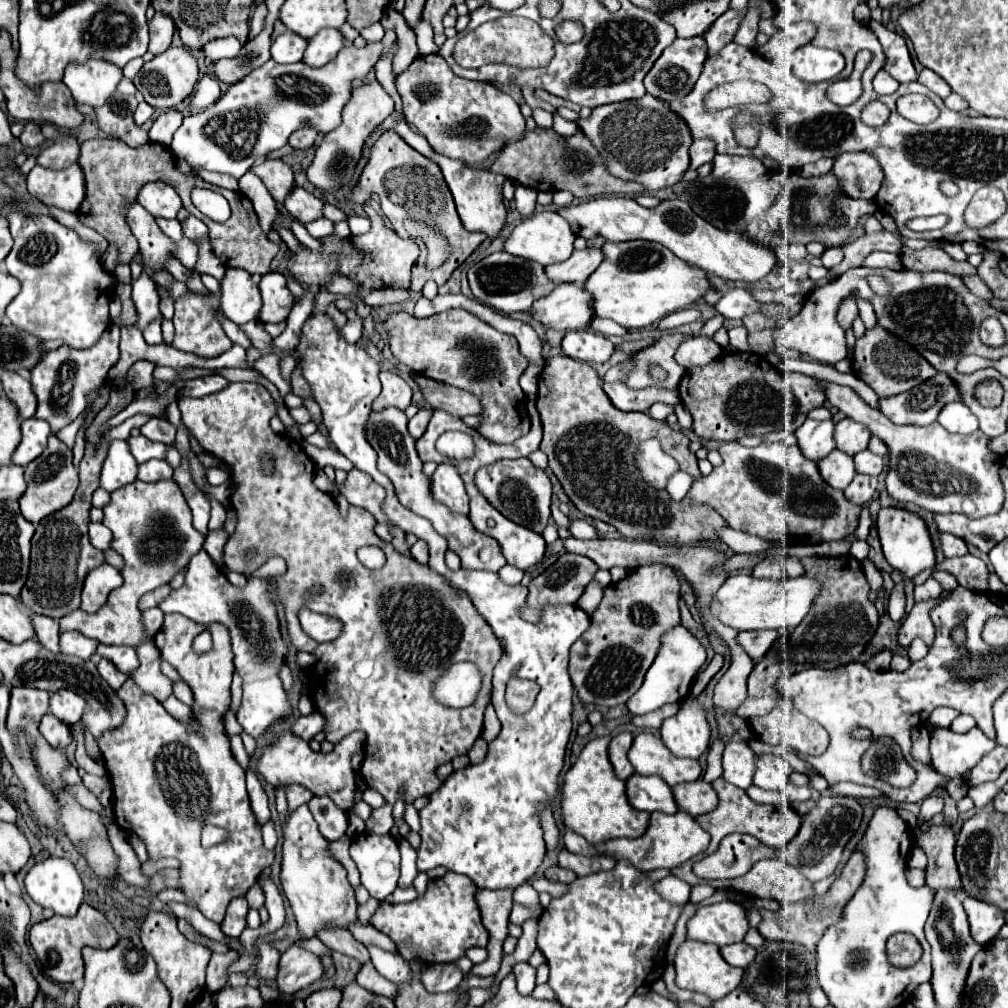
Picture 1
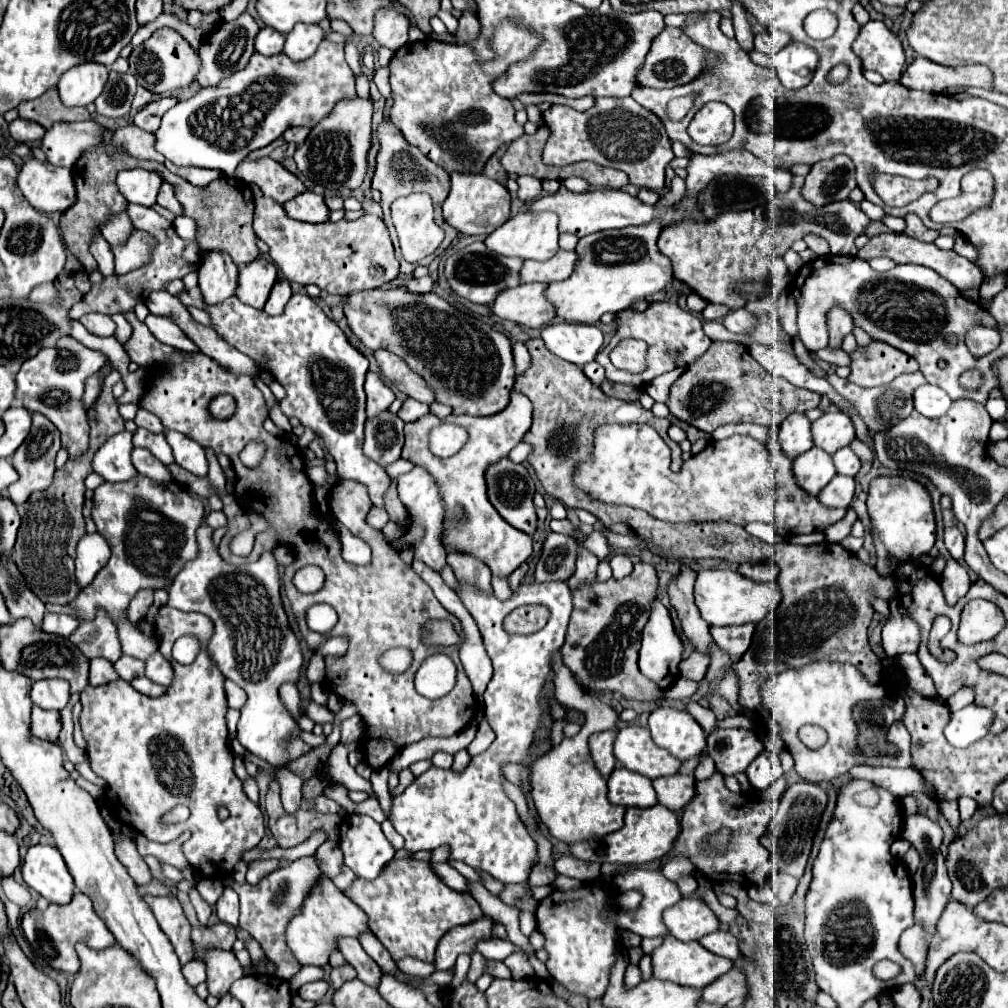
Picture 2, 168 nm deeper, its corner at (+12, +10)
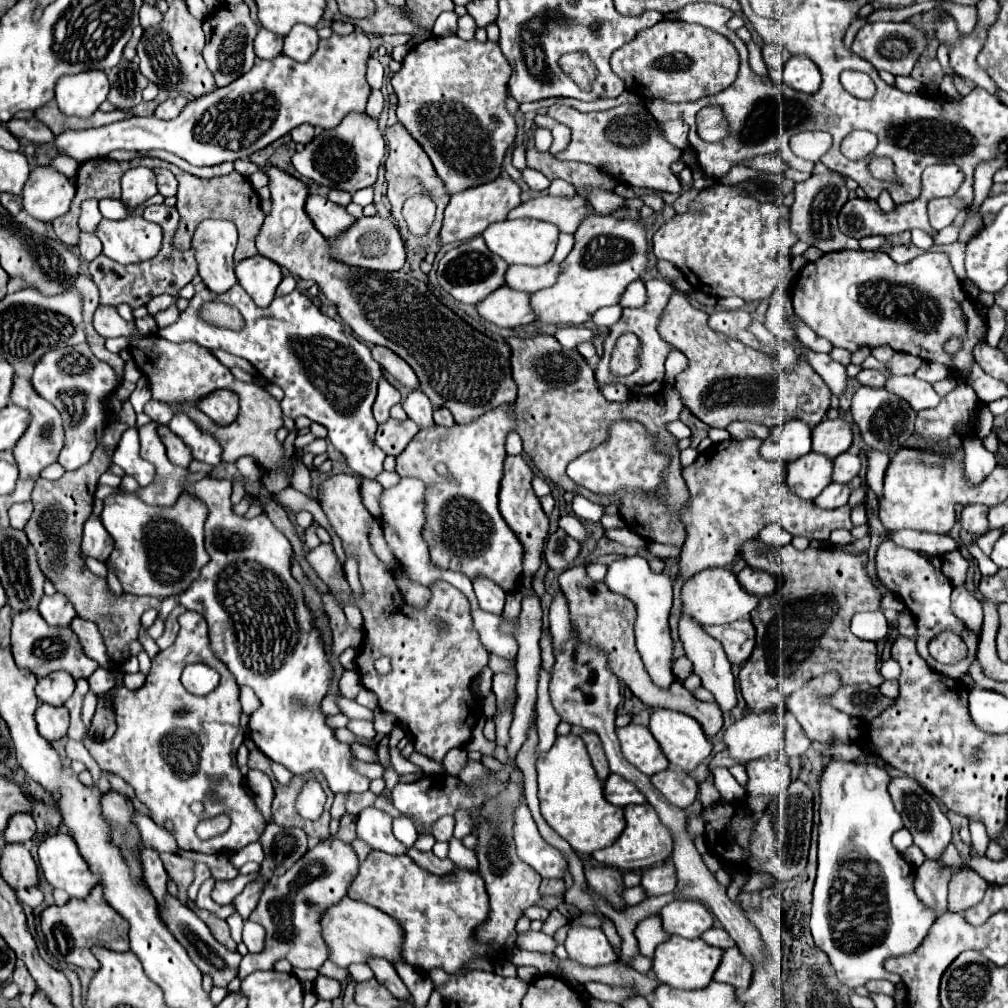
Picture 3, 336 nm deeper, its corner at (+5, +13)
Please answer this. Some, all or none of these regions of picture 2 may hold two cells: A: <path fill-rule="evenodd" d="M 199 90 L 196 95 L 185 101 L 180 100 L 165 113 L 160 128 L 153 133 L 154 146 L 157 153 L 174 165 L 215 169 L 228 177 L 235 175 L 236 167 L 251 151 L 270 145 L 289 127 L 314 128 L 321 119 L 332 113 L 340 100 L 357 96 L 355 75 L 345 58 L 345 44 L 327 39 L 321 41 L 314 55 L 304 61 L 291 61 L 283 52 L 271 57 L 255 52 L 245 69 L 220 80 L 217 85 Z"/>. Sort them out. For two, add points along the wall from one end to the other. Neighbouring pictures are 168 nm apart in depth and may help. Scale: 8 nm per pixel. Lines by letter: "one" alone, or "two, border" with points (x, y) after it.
A: one

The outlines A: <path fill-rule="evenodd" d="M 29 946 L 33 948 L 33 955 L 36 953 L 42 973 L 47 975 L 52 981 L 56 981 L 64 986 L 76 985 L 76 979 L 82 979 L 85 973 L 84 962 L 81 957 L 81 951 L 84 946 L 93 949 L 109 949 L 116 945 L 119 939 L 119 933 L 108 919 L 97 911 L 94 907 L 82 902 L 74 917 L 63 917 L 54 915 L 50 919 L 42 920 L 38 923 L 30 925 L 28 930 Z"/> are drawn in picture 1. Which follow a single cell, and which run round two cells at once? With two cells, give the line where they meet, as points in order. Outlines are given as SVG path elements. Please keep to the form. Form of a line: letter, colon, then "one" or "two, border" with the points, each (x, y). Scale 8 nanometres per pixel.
A: one

